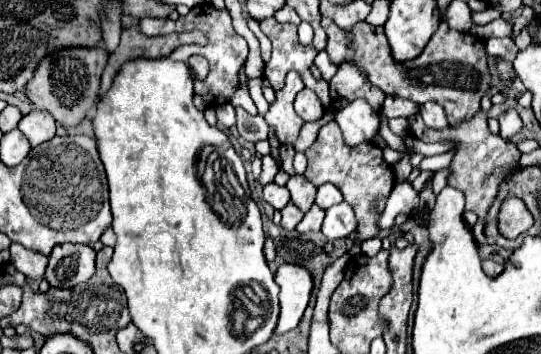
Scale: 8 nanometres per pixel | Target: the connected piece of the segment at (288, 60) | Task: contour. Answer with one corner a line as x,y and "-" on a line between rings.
270,17
270,19
260,21
260,27
262,27
262,31
264,31
264,33
270,37
270,41
272,41
272,57
270,57
270,61
266,63
264,77
270,81
270,85
274,87
274,91
280,91
280,89
284,87
284,77
286,77
286,73
294,69
294,71
298,71
298,73
302,75
306,87
312,89
312,91
320,97
322,105
328,107
328,105
330,105
330,97
328,97
328,81
324,81
324,79
316,81
316,79
312,77
312,73
310,73
310,67
312,67
314,57
316,57
318,51
316,51
312,45
302,45
302,43
298,41
296,25
292,25
292,23
278,23
276,19

